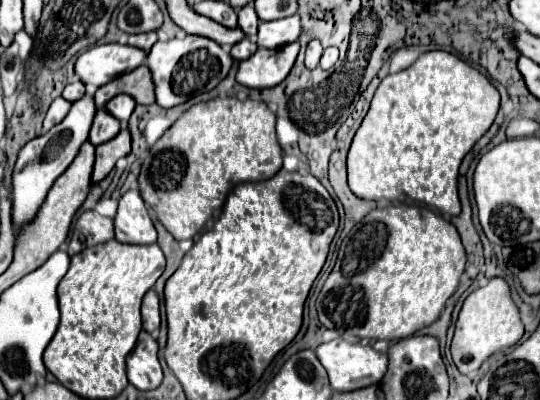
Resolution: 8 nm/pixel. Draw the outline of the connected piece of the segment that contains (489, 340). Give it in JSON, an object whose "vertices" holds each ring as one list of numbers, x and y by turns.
{"vertices":[[492,278,488,280,488,284,470,292,460,308,454,338,450,344,452,360,462,374,476,372,490,354,514,346,522,338,522,334,524,334,524,326,520,322,518,308,510,298,508,284,504,282,504,278]]}

